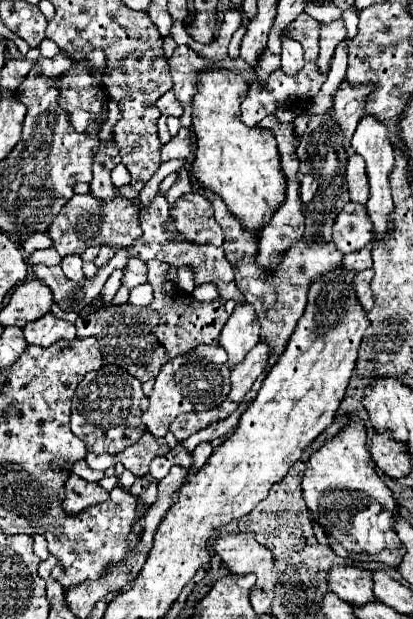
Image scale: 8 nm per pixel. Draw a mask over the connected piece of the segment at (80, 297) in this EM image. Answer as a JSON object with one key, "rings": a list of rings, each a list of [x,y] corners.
{"rings":[[[115,253],[115,257],[105,267],[99,269],[99,273],[97,273],[95,279],[83,279],[81,285],[69,281],[63,275],[61,267],[33,265],[31,271],[33,271],[35,279],[43,281],[51,289],[55,303],[63,311],[75,311],[75,313],[79,313],[87,303],[91,303],[101,293],[101,289],[103,289],[107,277],[111,275],[111,271],[125,267],[125,261],[127,261],[127,253]]]}

